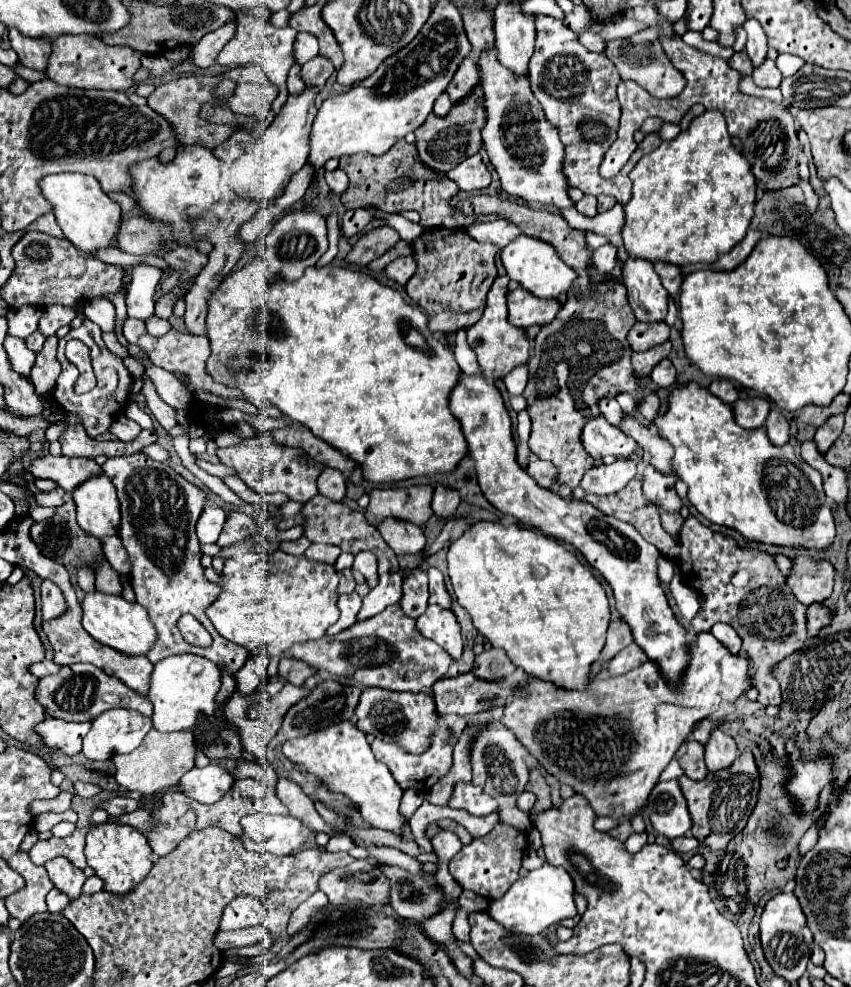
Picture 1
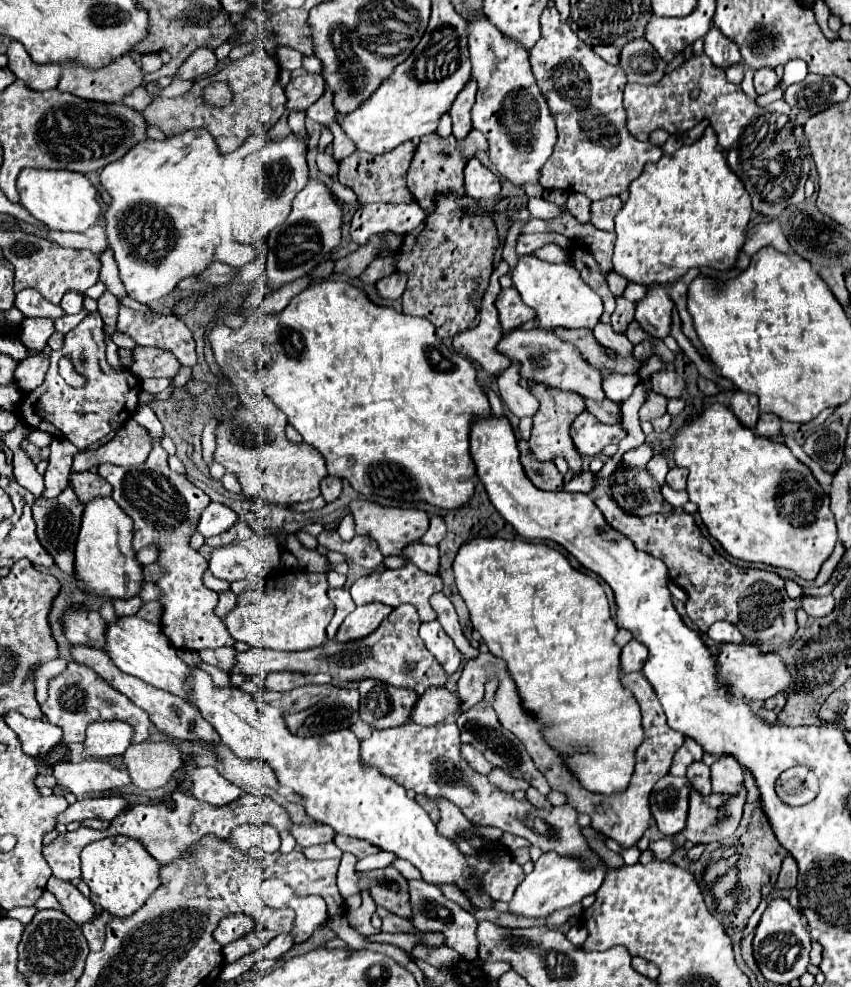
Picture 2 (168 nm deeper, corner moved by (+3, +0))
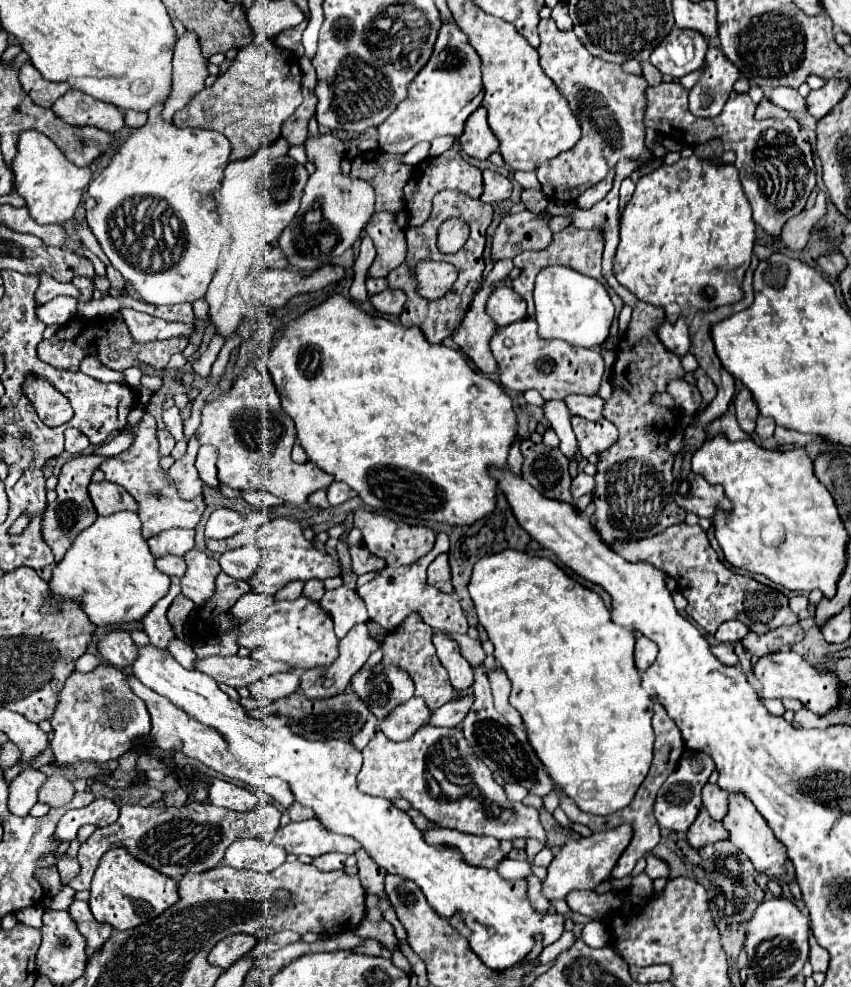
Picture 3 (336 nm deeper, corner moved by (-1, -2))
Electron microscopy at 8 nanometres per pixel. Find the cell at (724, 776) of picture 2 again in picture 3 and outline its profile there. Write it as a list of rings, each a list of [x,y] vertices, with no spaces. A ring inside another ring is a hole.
[[[730,791],[728,793],[728,815],[724,817],[724,827],[730,831],[730,841],[744,853],[750,857],[750,861],[754,863],[754,869],[760,871],[760,873],[766,873],[766,875],[772,875],[772,877],[782,877],[786,879],[786,873],[784,873],[784,859],[786,859],[786,849],[784,845],[774,837],[772,829],[768,827],[768,823],[764,823],[764,817],[756,811],[754,803],[746,797],[746,795],[740,795],[740,793],[734,793]]]

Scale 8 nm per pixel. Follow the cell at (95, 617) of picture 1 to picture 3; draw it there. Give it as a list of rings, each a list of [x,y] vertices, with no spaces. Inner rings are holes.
[[[152,643],[138,647],[138,657],[130,669],[146,687],[170,699],[200,723],[220,731],[228,749],[240,759],[240,763],[262,767],[268,775],[284,779],[290,785],[294,799],[300,805],[310,807],[328,831],[354,837],[388,873],[416,881],[440,917],[450,917],[456,911],[462,911],[464,923],[472,929],[468,941],[470,949],[486,967],[496,971],[508,969],[522,961],[528,955],[528,949],[536,943],[546,947],[562,935],[564,917],[550,911],[536,913],[526,899],[526,885],[522,879],[506,881],[494,869],[468,865],[462,859],[460,849],[454,845],[428,845],[424,831],[414,825],[406,811],[400,811],[390,799],[362,793],[356,785],[360,751],[350,741],[308,741],[296,735],[290,725],[280,727],[278,723],[272,725],[270,717],[266,721],[250,717],[246,709],[238,701],[232,701],[210,675],[184,669],[168,649],[158,649]]]

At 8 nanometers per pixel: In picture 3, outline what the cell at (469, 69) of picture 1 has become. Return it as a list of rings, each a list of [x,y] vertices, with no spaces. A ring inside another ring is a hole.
[[[478,107],[470,117],[468,123],[464,125],[464,133],[460,135],[460,145],[462,151],[478,157],[478,159],[488,159],[492,151],[498,149],[498,139],[492,135],[488,123],[486,123],[486,107]]]

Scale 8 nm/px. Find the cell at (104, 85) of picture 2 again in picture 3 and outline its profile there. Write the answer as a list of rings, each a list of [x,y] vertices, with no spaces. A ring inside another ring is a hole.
[[[66,91],[54,105],[52,111],[66,123],[96,125],[110,133],[118,133],[124,127],[124,113],[100,99],[92,99],[82,91]]]

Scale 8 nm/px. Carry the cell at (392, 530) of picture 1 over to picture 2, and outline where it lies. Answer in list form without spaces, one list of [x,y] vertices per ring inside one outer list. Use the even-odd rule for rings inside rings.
[[[418,541],[408,545],[404,549],[404,557],[410,559],[418,569],[422,569],[424,573],[430,575],[438,575],[440,569],[440,557],[438,557],[438,547],[430,547],[430,545],[420,545]]]

